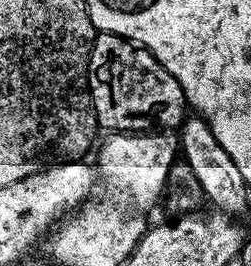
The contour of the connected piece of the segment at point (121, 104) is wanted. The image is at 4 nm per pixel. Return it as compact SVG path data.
M99 33L90 53L90 99L98 125L106 132L174 132L188 117L188 103L176 76L172 76L148 53L126 38Z

